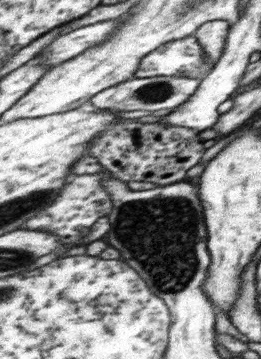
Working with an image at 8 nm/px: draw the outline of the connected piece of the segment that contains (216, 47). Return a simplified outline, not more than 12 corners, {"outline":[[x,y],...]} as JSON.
{"outline":[[206,21],[192,34],[214,65],[222,53],[229,25]]}

